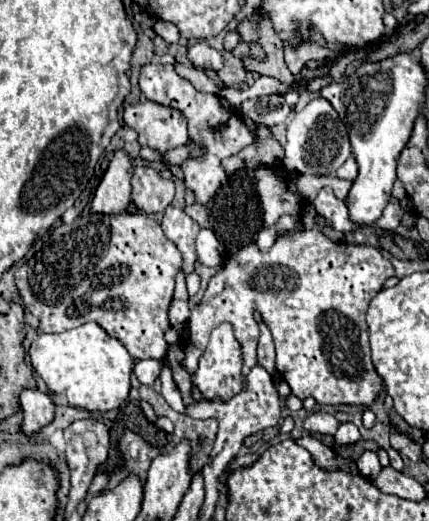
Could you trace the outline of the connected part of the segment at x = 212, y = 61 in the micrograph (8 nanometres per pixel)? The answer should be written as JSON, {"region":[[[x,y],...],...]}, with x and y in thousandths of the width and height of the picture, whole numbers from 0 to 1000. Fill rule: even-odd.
{"region":[[[459,83],[459,86],[441,90],[441,106],[436,109],[464,132],[478,129],[478,132],[510,136],[520,129],[520,106],[506,94],[487,90],[483,83]]]}

